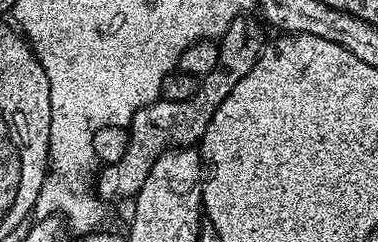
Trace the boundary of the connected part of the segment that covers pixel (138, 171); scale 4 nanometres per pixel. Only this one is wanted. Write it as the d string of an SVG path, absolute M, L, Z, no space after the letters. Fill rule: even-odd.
M244 16L234 19L227 27L225 34L216 42L215 68L207 71L207 75L200 78L195 95L191 95L191 99L186 101L158 99L147 107L135 111L135 115L127 126L129 138L125 141L125 150L122 151L121 158L114 165L107 166L105 170L102 168L96 174L95 189L102 201L112 203L120 197L136 198L137 192L143 187L159 155L163 155L169 149L193 147L200 142L201 136L211 123L211 115L219 111L219 103L223 103L223 99L227 99L227 95L235 91L239 79L243 79L243 75L247 75L247 71L255 67L261 54L256 39L249 37L249 29L245 26L245 20Z

